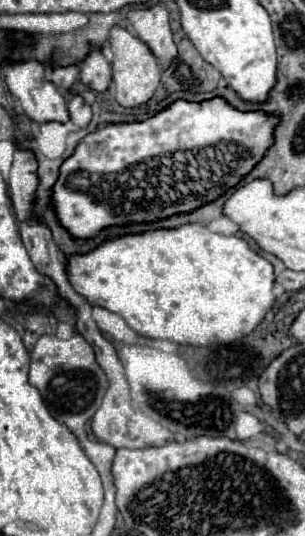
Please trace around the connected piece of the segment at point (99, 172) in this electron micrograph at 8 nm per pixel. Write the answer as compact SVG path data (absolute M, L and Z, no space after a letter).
M215 97L203 103L175 101L141 123L99 125L99 131L89 133L61 165L59 179L53 187L57 217L73 237L89 239L109 225L157 221L175 213L189 213L235 187L239 179L261 161L263 153L273 143L273 127L277 123L277 117L269 117L261 111L239 113L223 99Z

